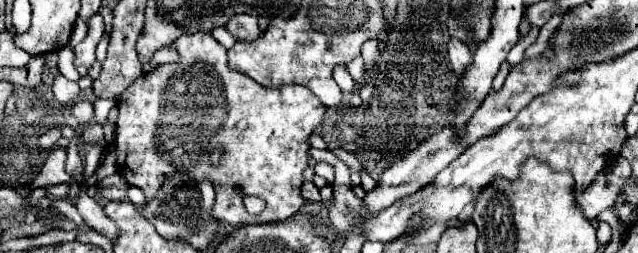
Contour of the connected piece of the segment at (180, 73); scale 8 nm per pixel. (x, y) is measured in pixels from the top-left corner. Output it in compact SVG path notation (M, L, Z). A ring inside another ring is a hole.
M188 33L166 45L178 53L178 61L158 65L148 75L138 77L118 97L118 123L116 123L116 165L118 173L144 191L146 201L152 201L162 189L164 181L172 175L188 179L208 179L216 191L216 201L210 211L218 221L228 225L254 225L282 221L294 215L306 201L300 193L304 183L302 171L308 167L308 137L314 133L326 115L326 107L308 93L302 85L284 85L282 89L264 89L248 75L238 73L228 65L226 49L210 33ZM220 149L220 163L212 165L212 153ZM240 185L244 195L262 197L266 201L266 213L250 215L242 203L242 197L232 193L232 187Z

